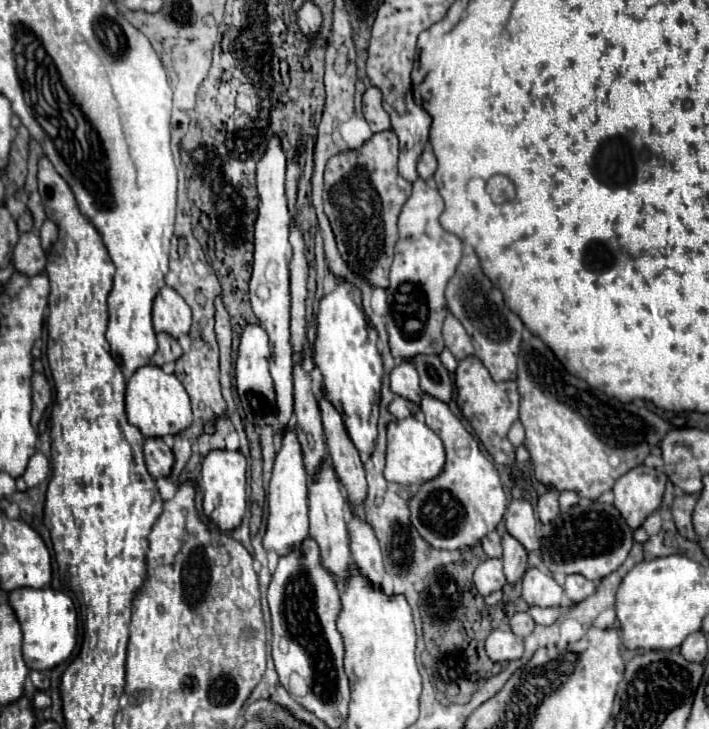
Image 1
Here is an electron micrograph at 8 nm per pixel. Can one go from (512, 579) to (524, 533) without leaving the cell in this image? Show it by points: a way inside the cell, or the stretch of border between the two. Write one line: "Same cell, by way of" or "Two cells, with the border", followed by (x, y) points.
Two cells, with the border (504, 532), (513, 536), (513, 538), (515, 540), (518, 540), (518, 543), (521, 543), (521, 546), (525, 548), (528, 556), (528, 567)

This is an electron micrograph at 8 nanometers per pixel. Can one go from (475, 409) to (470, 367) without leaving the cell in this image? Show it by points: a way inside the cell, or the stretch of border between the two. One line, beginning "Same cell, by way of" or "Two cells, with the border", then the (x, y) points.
Same cell, by way of (478, 402)

